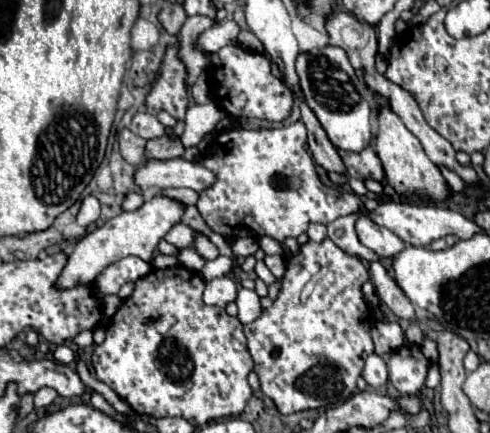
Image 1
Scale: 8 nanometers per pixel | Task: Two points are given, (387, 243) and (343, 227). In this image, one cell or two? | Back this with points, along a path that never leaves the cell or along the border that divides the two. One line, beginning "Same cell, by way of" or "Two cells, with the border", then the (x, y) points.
Two cells, with the border (362, 215), (354, 223), (357, 236), (361, 244), (367, 246), (368, 249), (374, 250), (384, 259)

